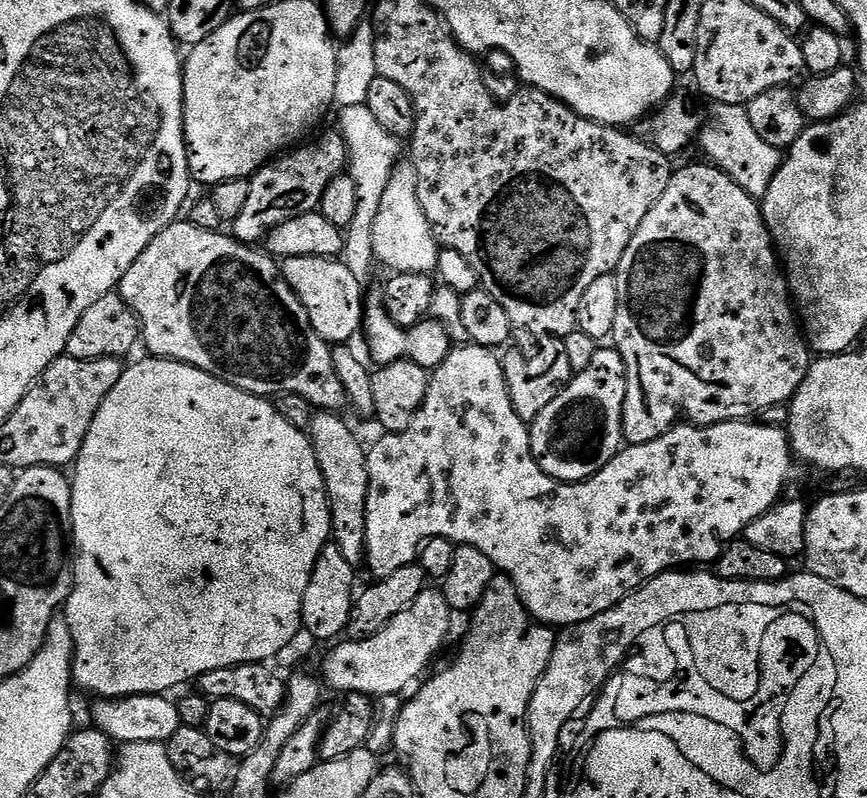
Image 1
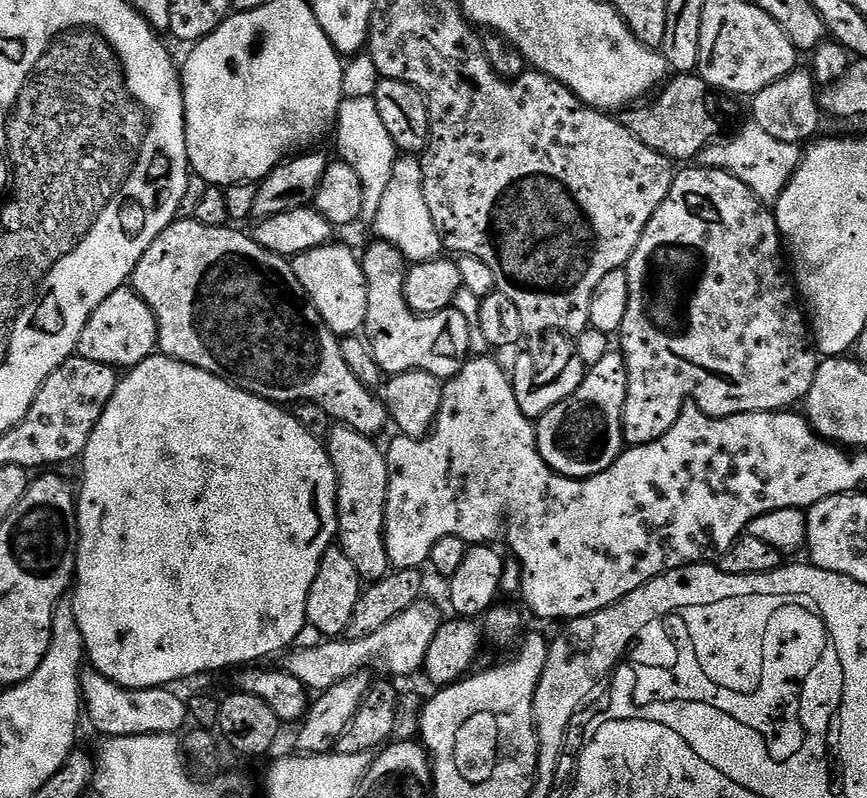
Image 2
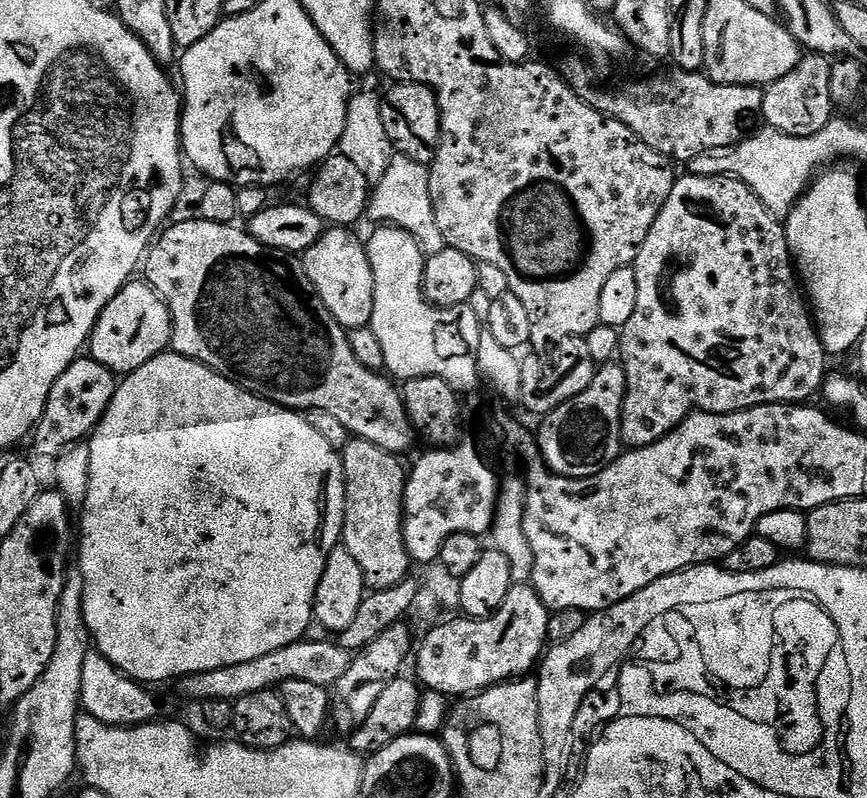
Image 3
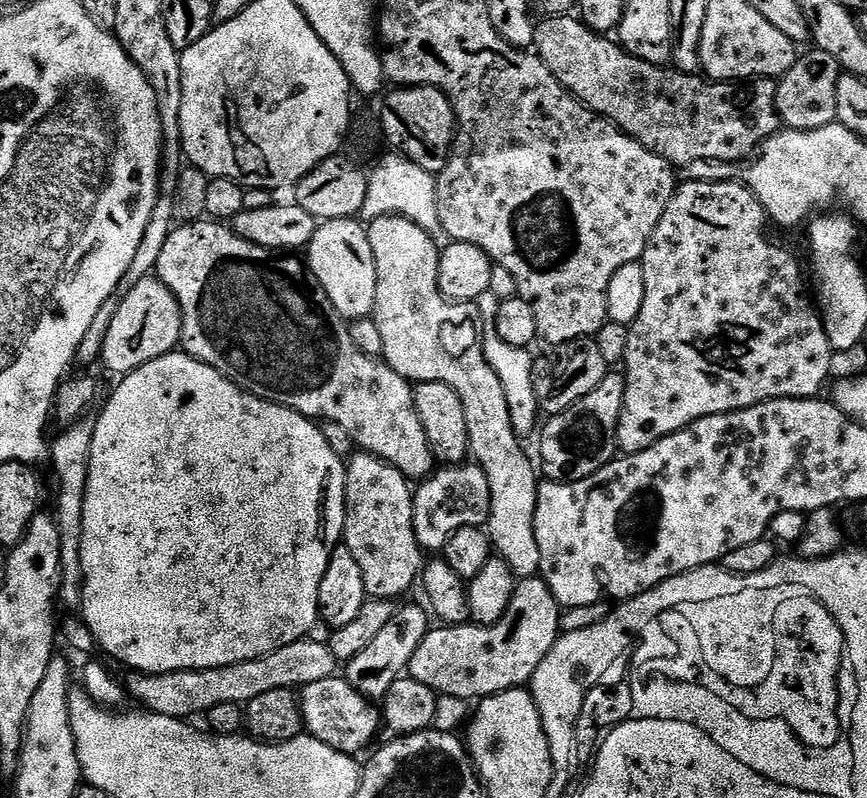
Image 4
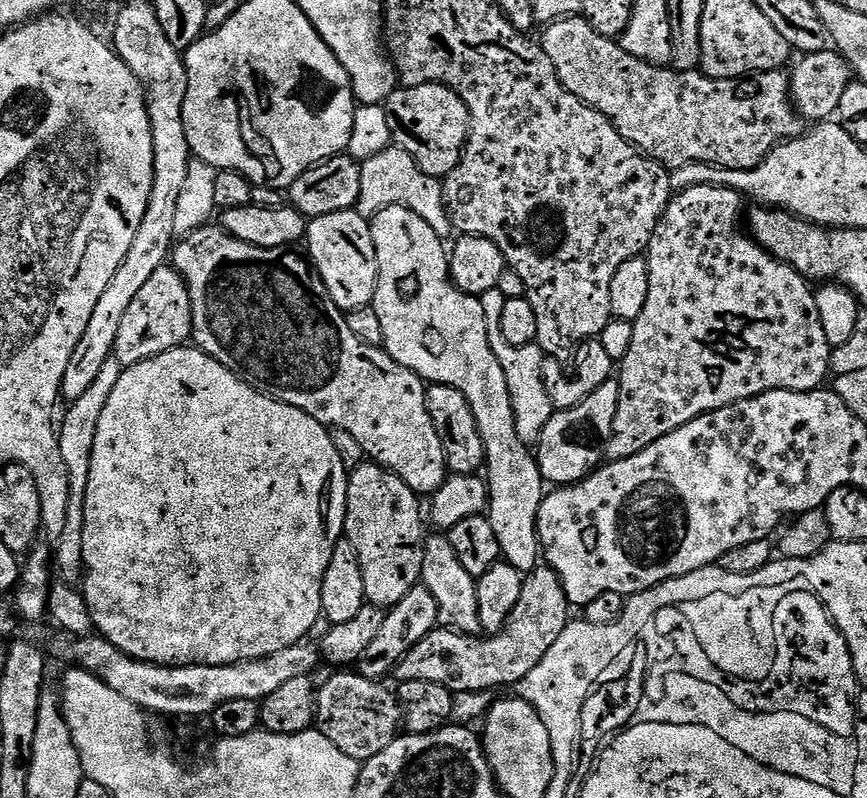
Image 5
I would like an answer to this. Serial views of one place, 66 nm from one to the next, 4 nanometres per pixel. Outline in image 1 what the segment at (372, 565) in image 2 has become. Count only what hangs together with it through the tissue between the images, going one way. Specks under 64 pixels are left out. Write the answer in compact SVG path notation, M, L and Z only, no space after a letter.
M317 411L312 419L310 439L312 449L320 463L324 485L332 510L331 539L346 554L353 566L365 559L364 531L368 514L368 490L372 486L372 478L368 473L368 454L365 445L360 445L352 428L343 420L343 415L335 412Z

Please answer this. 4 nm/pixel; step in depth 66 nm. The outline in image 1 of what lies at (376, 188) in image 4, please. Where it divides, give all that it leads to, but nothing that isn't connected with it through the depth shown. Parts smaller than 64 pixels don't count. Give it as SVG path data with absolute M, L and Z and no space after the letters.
M400 162L390 175L390 182L383 191L379 205L378 218L373 228L373 254L375 259L386 267L393 268L393 273L401 272L436 272L436 263L441 254L441 247L436 243L432 227L418 202L418 174L411 171L409 165Z

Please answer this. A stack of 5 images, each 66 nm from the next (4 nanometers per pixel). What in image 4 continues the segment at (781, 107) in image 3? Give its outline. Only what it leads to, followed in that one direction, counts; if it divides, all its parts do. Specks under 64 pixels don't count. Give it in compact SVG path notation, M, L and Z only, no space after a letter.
M811 50L797 55L794 66L785 76L779 77L776 86L776 109L784 128L818 130L833 123L838 106L838 78L842 74L840 63L831 55Z

